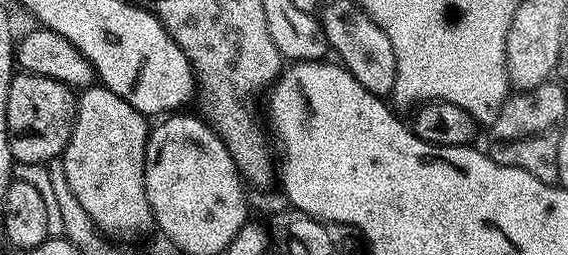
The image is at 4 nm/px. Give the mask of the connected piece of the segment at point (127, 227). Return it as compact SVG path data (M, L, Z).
M95 83L77 94L74 126L70 132L70 142L67 143L61 159L68 184L72 187L76 199L80 201L97 228L110 239L138 237L152 229L152 214L144 183L148 136L146 121L147 118L140 111L136 111L136 107L120 99L120 95L116 95L101 83Z

